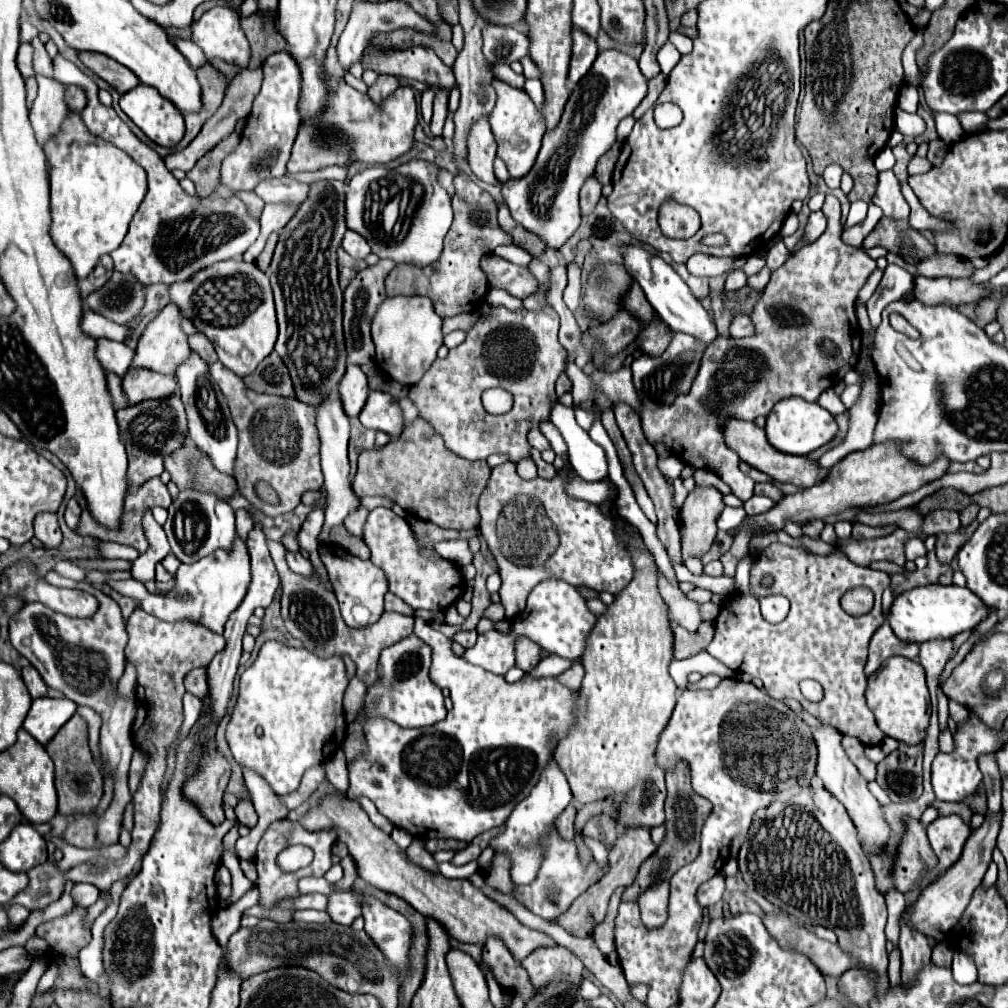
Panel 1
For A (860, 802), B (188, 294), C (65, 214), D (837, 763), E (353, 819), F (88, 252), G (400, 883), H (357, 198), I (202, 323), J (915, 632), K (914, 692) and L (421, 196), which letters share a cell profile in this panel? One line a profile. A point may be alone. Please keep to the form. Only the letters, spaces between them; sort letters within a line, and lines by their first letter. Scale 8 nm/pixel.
A D
B I
C F
E G
H L
J
K

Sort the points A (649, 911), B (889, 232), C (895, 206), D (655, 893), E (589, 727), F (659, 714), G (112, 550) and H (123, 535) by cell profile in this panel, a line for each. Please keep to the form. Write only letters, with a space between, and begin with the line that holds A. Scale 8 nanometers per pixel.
A D
B
C
E F
G
H

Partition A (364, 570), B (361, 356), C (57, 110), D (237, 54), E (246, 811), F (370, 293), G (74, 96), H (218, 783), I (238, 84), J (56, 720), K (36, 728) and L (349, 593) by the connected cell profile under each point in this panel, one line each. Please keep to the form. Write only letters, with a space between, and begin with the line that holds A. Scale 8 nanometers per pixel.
A L
B F
C
D
E
G
H
I
J K

